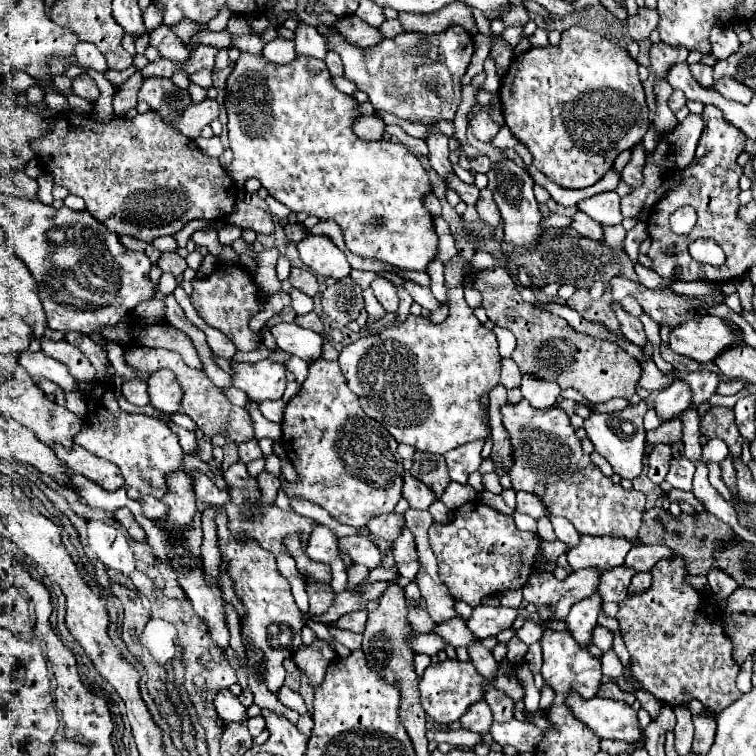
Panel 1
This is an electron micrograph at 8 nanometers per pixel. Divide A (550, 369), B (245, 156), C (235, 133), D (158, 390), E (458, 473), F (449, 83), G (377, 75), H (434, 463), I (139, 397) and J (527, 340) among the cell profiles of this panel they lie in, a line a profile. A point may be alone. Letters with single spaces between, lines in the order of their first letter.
A J
B C
D
E
F G
H
I

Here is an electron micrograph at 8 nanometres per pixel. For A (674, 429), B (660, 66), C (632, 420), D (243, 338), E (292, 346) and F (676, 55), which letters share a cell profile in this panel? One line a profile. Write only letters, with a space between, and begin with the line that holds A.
A
B F
C
D
E

